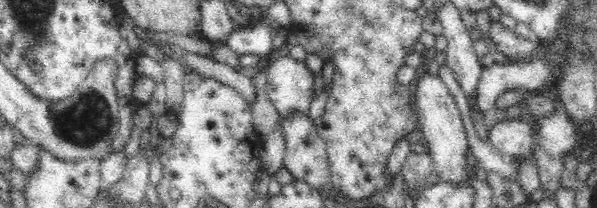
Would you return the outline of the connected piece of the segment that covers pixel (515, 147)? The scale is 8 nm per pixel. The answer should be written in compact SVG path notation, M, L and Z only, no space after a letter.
M493 119L489 141L499 154L513 157L529 157L534 146L533 128L521 119Z

